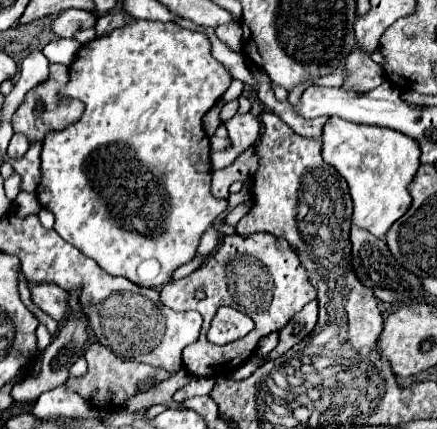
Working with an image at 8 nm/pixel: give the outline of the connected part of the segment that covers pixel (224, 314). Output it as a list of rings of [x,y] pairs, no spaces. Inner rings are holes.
[[[220,307],[206,336],[211,343],[225,345],[248,335],[252,329],[254,321],[248,315],[232,307]]]

